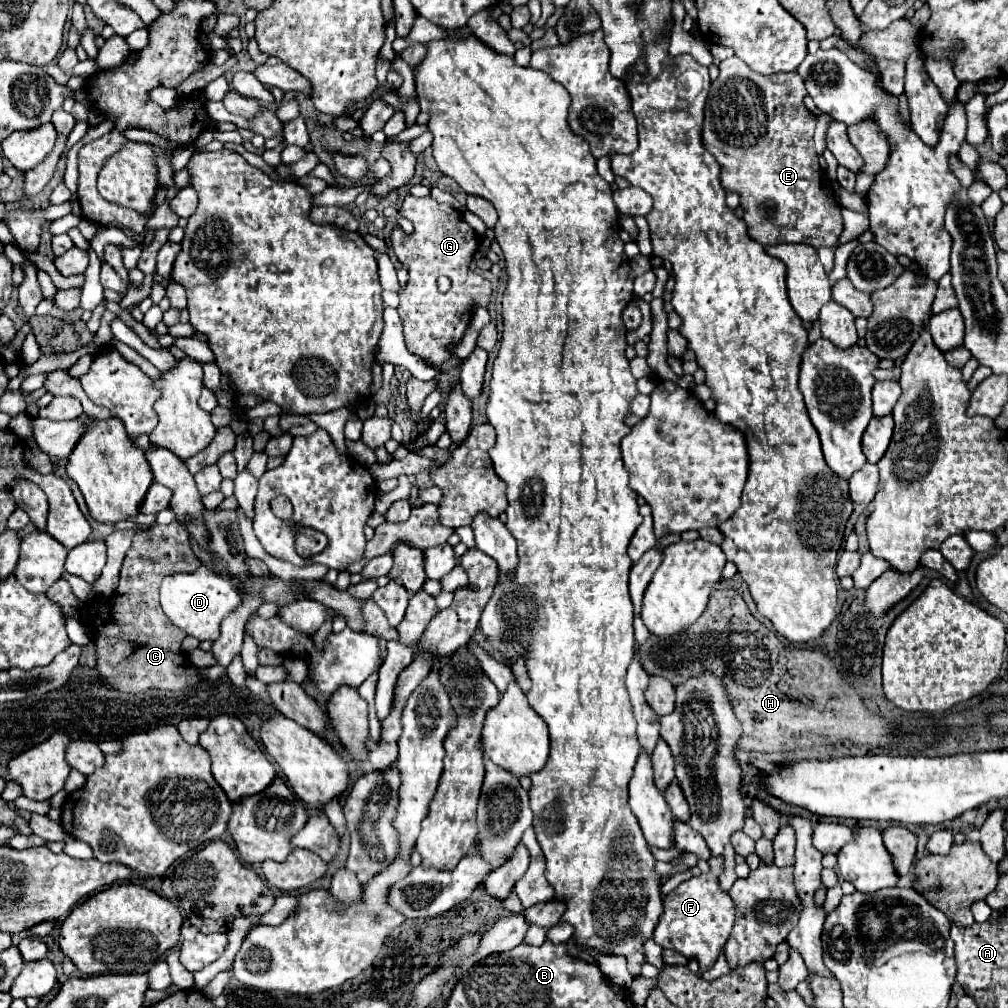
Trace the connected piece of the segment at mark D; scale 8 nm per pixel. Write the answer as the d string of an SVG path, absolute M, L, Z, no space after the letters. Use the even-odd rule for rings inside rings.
M199 566L195 572L179 572L163 578L161 582L161 606L167 618L185 630L189 636L197 640L217 640L221 620L227 616L227 612L235 610L235 606L241 604L239 594L233 590L233 586L227 580L219 580L213 576L213 572L207 566Z

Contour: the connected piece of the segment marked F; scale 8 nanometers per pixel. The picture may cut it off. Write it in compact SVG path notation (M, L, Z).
M711 858L709 874L695 876L689 882L681 882L671 894L667 894L663 900L665 914L661 916L661 920L653 932L653 940L661 948L673 948L687 958L697 958L701 972L709 970L715 964L721 948L725 946L725 942L729 938L733 922L735 922L735 908L731 904L731 898L727 892L723 892L719 888L719 882L717 882L721 864L723 864L723 860Z

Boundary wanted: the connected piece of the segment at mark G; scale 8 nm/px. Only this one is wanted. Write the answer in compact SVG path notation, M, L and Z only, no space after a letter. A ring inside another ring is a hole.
M407 196L401 206L401 216L411 220L415 226L411 236L403 234L399 226L391 234L391 246L397 260L409 270L407 288L399 294L405 346L411 354L425 358L431 366L439 368L447 358L451 358L451 352L445 346L461 340L477 306L487 306L491 282L469 268L469 262L479 248L479 236L455 208L439 204L433 198ZM439 276L449 276L453 282L445 294L437 290Z

